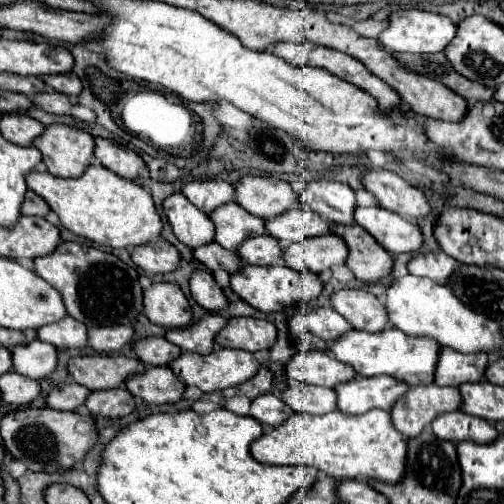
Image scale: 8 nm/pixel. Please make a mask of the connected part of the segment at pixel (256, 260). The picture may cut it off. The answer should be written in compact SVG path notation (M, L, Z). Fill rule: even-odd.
M259 235L247 239L239 249L237 255L249 265L283 265L283 247L271 235Z

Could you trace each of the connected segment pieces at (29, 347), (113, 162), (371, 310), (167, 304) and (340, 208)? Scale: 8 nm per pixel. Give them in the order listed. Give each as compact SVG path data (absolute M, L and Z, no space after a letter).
M31 341L11 349L13 369L29 379L45 379L57 369L57 349L43 341Z
M101 137L95 139L95 157L101 161L103 167L111 169L113 173L129 181L139 179L147 169L139 153L131 149L121 149L121 145L117 145L111 139L101 139Z
M363 289L337 291L331 295L331 305L355 329L377 333L389 327L387 307L383 305L383 301Z
M153 283L143 291L143 297L145 315L151 323L167 329L181 329L191 325L193 311L187 297L175 283Z
M311 181L309 187L301 193L301 203L307 203L315 213L327 217L335 225L353 225L355 223L355 191L337 181Z

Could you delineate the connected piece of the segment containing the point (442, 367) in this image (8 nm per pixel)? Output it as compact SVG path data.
M443 349L439 355L439 365L435 371L435 383L441 387L459 387L463 383L485 381L485 371L489 365L487 353L463 355L453 349Z

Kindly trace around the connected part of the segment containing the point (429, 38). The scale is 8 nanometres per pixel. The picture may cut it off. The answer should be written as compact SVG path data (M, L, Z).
M399 9L389 15L389 27L379 35L379 43L389 51L409 51L409 53L437 53L447 47L455 37L455 23L449 17L419 11L419 9Z

